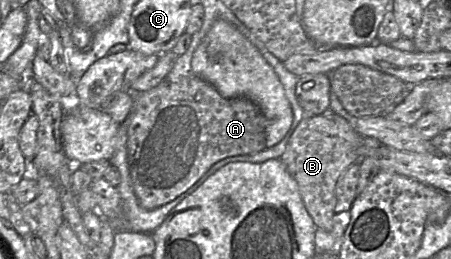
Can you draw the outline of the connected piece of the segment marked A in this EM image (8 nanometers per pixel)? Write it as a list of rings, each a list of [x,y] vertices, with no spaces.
[[[196,76],[183,78],[176,83],[164,80],[148,91],[136,92],[134,94],[131,112],[122,124],[126,127],[125,150],[128,155],[128,168],[133,190],[138,198],[139,204],[148,210],[159,208],[173,201],[193,186],[216,162],[232,156],[252,155],[267,148],[265,118],[259,107],[246,97],[223,98],[211,84]]]

